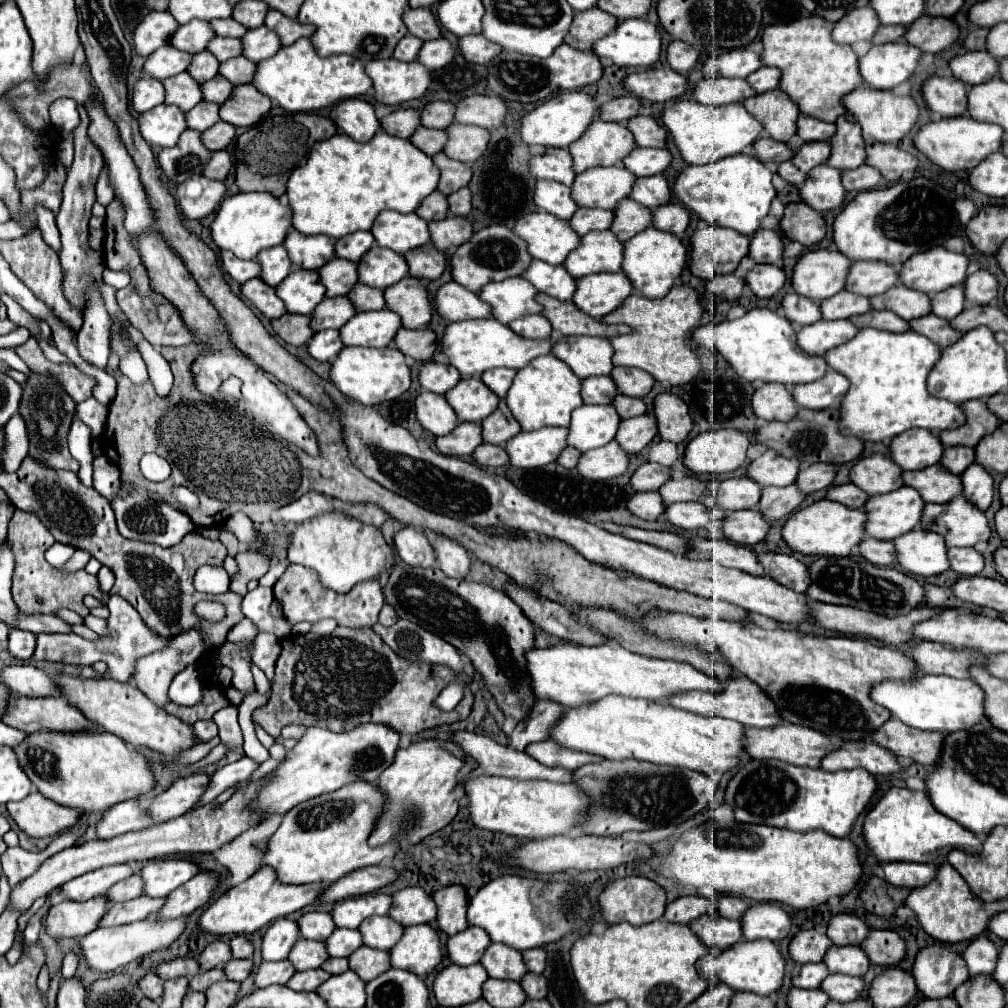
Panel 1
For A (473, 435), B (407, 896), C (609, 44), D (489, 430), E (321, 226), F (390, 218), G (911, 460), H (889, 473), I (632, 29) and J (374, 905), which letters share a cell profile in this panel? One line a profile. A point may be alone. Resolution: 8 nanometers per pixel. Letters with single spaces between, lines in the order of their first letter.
A
B
C I
D
E
F
G
H
J

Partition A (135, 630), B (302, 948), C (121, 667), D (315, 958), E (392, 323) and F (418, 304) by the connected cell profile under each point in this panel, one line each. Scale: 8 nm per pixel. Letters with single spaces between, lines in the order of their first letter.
A C
B D
E
F

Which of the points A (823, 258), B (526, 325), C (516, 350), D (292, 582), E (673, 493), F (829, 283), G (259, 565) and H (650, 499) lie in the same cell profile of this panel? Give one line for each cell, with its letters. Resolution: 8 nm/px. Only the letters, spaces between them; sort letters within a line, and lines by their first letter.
A F
B
C
D
E
G
H

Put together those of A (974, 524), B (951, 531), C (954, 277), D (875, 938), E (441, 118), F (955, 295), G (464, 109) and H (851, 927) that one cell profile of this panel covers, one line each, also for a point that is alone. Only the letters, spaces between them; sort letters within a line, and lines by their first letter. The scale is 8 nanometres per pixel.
A B
C
D
E
F
G
H

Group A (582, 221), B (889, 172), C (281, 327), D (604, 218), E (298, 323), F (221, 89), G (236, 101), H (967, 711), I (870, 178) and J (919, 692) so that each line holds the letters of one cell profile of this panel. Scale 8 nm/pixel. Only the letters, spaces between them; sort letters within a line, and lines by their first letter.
A D
B
C E
F
G
H J
I

